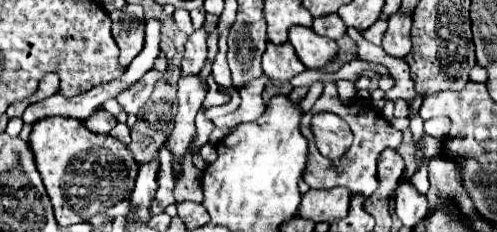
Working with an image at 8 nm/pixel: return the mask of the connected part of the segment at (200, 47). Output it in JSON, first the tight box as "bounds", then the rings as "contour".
{"bounds":[181,29,207,77],"contour":[[[199,29],[195,33],[189,35],[187,43],[185,43],[185,55],[181,61],[181,77],[189,75],[189,73],[199,73],[205,65],[205,57],[207,57],[207,31]]]}

